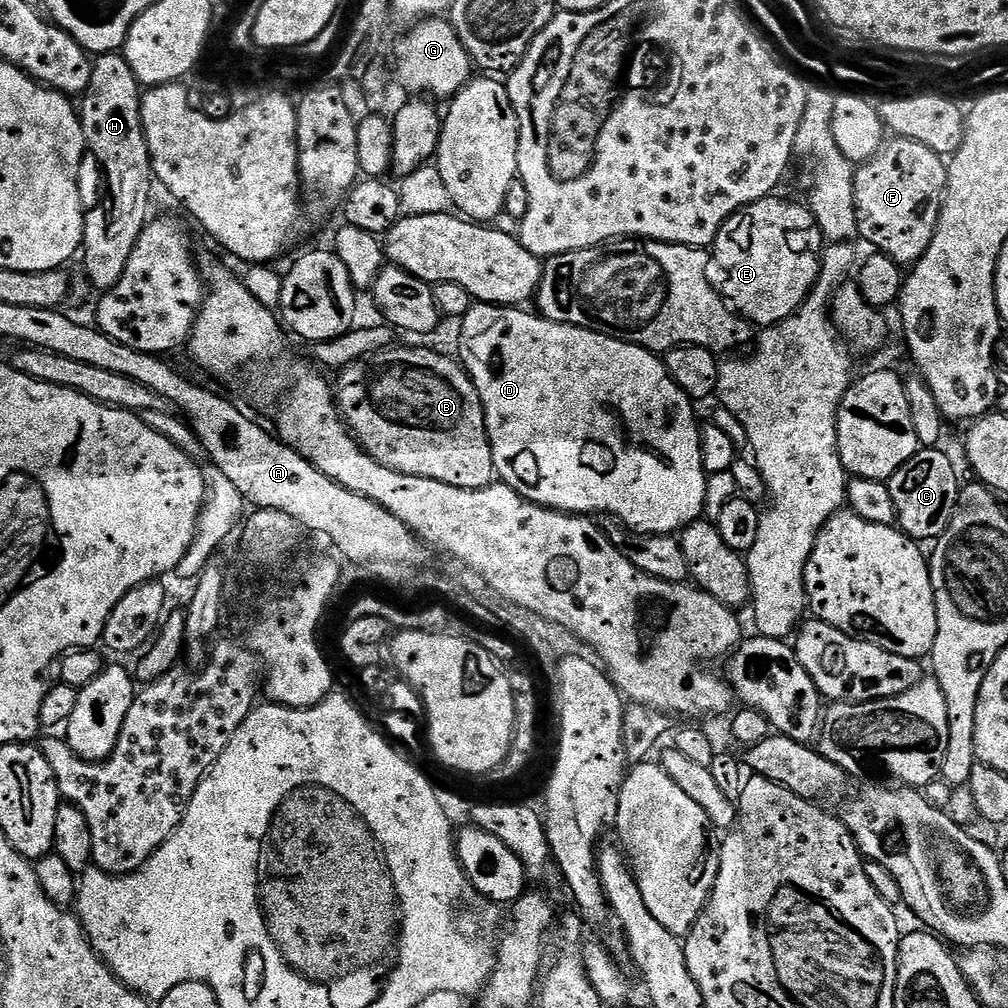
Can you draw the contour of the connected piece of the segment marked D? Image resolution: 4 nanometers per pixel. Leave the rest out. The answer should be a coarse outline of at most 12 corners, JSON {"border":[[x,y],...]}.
{"border":[[473,303],[458,359],[522,498],[670,536],[704,516],[663,359]]}

